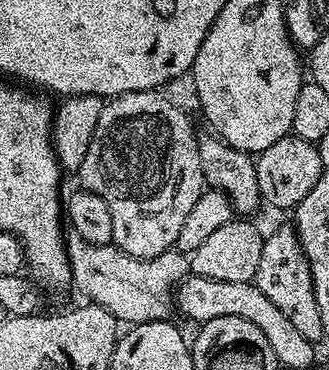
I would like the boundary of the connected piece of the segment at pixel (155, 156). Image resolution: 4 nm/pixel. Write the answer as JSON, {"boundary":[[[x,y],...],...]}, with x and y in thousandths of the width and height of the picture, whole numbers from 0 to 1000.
{"boundary":[[[447,241],[337,265],[298,322],[286,376],[274,376],[274,408],[261,408],[261,430],[249,430],[237,470],[252,508],[322,538],[334,595],[347,603],[340,659],[419,700],[492,689],[492,678],[532,665],[553,603],[565,603],[590,549],[602,549],[626,508],[602,359],[584,351],[581,322],[492,254]]]}

